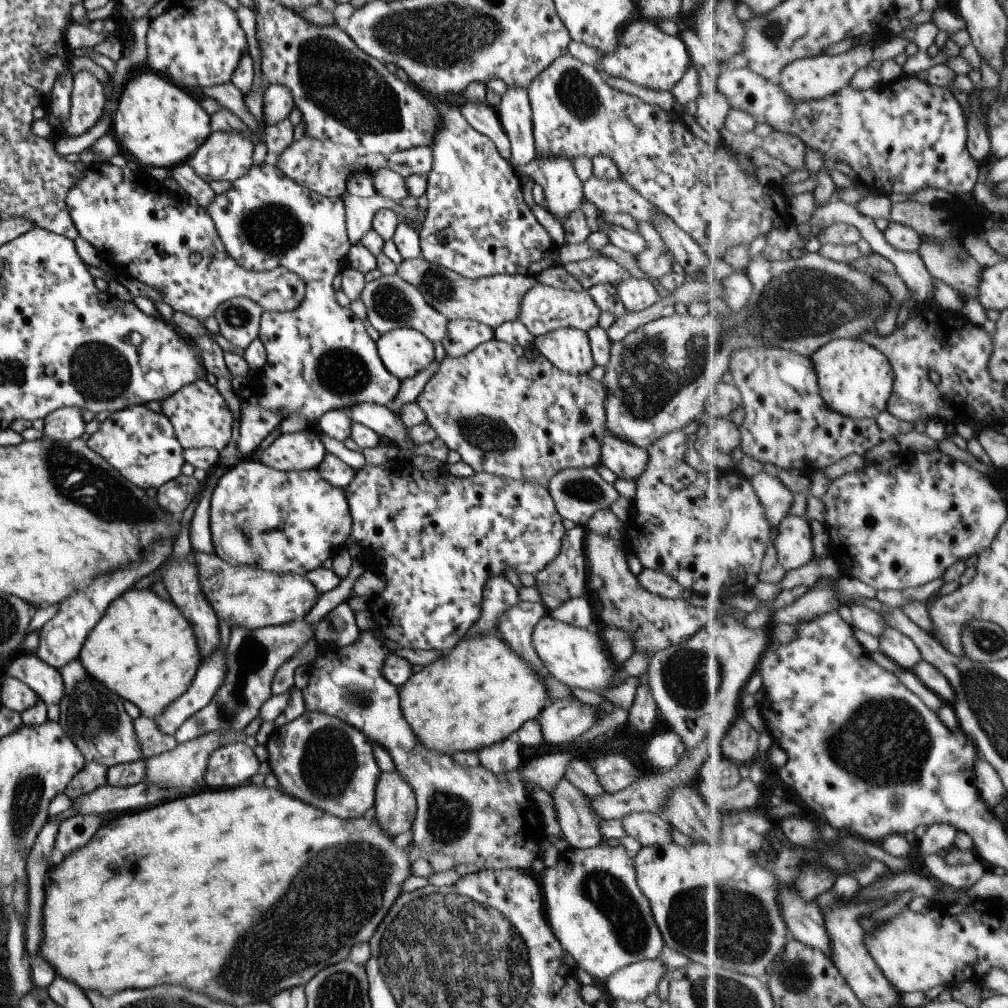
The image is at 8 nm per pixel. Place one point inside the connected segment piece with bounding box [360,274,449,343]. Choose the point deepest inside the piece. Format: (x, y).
(391, 302)

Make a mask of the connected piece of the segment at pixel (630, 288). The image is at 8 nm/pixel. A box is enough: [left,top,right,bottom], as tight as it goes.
[616,277,661,312]

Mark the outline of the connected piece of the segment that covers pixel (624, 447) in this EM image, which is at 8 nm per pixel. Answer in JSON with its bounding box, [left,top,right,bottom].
[601,431,648,480]

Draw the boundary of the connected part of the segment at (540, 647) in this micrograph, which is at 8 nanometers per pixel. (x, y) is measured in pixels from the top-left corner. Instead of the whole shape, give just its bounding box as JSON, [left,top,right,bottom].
[532,612,624,693]

